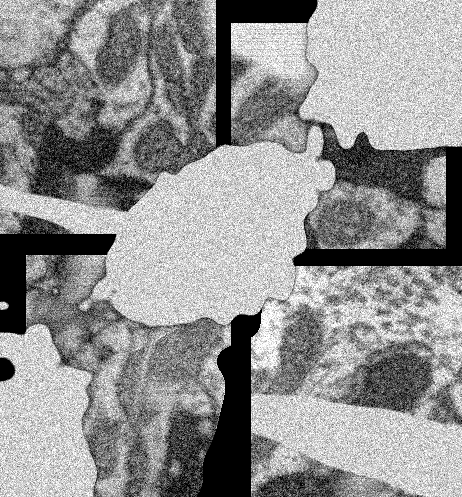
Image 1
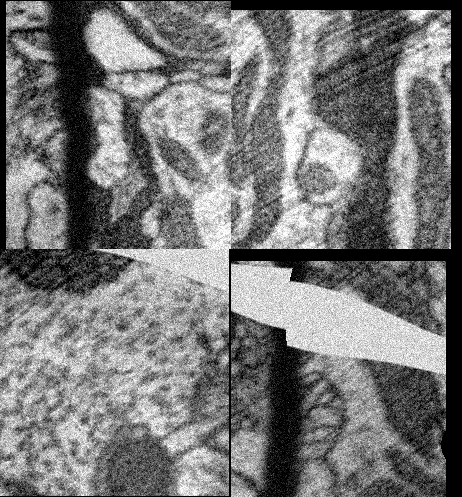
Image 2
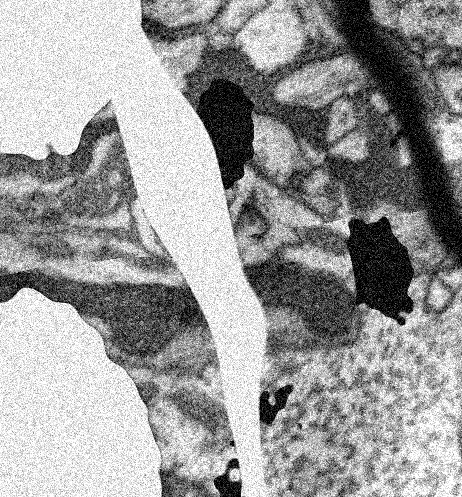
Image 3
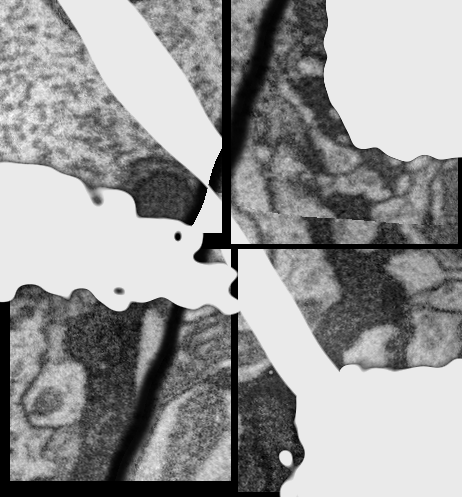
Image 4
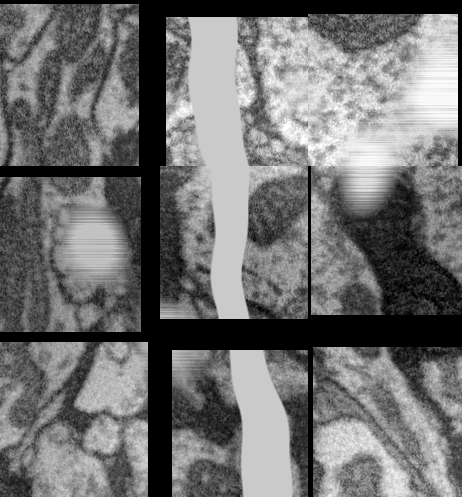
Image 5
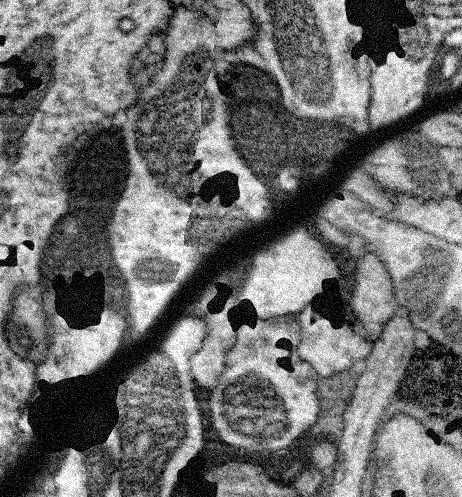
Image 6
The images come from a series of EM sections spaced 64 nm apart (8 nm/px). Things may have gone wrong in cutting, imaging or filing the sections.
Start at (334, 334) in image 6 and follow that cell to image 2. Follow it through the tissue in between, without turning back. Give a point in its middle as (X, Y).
(135, 86)

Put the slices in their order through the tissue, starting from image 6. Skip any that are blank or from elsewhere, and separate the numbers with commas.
6, 5, 1, 2, 3, 4

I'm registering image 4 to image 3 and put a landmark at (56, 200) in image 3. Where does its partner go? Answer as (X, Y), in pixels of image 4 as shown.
(166, 396)

